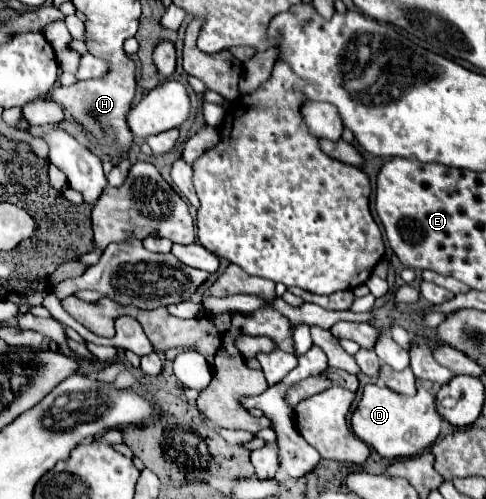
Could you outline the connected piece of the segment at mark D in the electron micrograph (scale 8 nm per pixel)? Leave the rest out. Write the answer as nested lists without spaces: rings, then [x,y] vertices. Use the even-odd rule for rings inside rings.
[[[418,381],[418,393],[414,397],[404,397],[388,391],[388,387],[378,387],[372,383],[366,385],[362,399],[350,419],[352,431],[384,459],[404,459],[420,455],[424,449],[434,445],[442,427],[440,415],[434,407],[434,395],[430,393],[432,387],[434,383]]]

